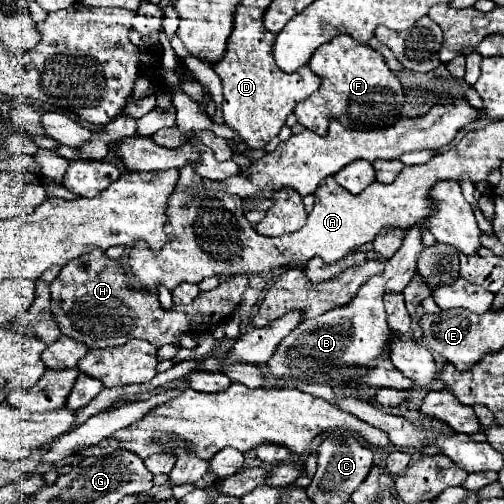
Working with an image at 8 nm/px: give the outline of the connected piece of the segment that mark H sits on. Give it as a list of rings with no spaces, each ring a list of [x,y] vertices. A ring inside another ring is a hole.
[[[92,251],[80,255],[80,259],[72,259],[72,263],[68,263],[50,283],[50,307],[62,335],[82,341],[92,349],[118,347],[128,343],[130,339],[146,339],[154,347],[162,347],[168,343],[178,345],[178,337],[186,331],[208,331],[216,323],[226,321],[242,301],[246,289],[248,275],[236,275],[236,279],[222,279],[216,289],[200,293],[200,299],[196,299],[196,303],[162,309],[158,295],[130,289],[126,271],[120,261],[108,259],[104,251]]]

